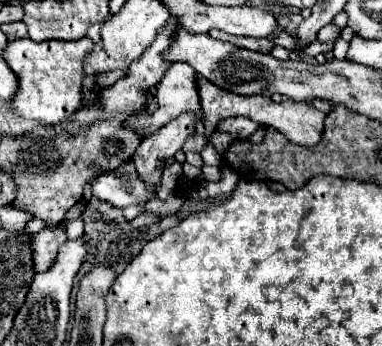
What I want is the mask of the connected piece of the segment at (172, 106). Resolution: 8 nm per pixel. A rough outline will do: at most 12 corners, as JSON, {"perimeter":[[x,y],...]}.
{"perimeter":[[170,65],[158,89],[156,113],[130,125],[152,135],[182,113],[202,119],[198,73]]}

